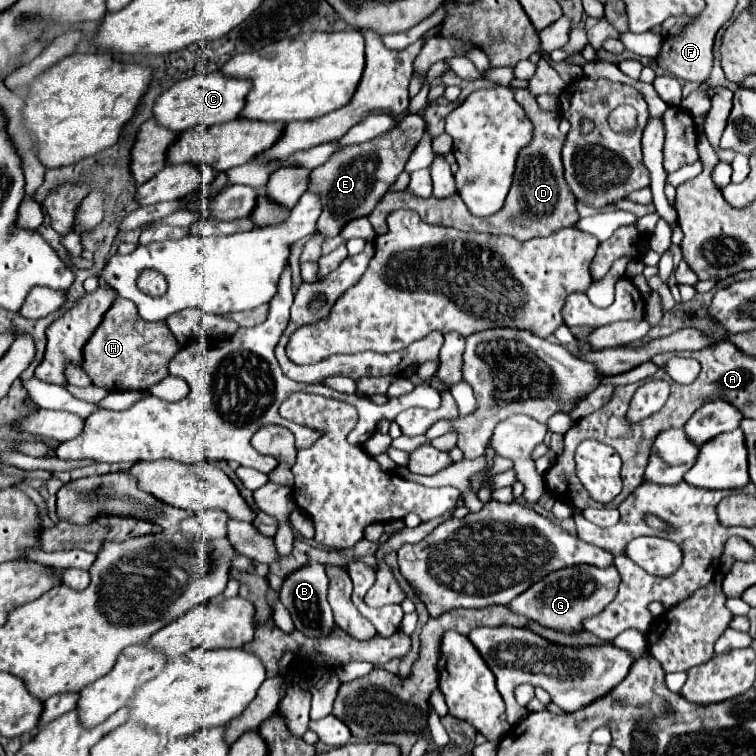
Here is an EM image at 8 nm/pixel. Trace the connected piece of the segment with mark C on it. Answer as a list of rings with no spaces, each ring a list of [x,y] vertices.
[[[220,71],[206,73],[206,75],[194,75],[190,79],[182,79],[174,83],[168,91],[158,95],[154,101],[152,113],[160,127],[170,129],[174,133],[182,133],[198,125],[228,123],[240,115],[248,91],[250,91],[250,81],[230,79],[230,77],[224,77]]]

